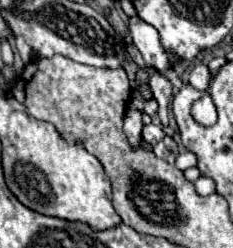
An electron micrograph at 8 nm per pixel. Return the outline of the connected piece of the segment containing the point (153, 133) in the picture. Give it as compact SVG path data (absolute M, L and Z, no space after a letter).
M154 123L144 125L144 129L142 129L142 139L144 139L146 143L150 143L150 145L156 145L156 143L162 141L164 137L166 137L164 129L162 129L162 127L156 127Z

